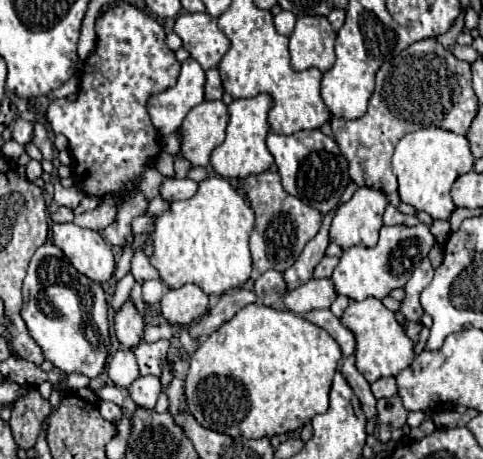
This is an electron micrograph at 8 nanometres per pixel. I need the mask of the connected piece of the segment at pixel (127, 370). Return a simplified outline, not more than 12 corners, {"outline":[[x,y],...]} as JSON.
{"outline":[[119,349],[107,365],[117,387],[139,377],[131,349]]}

